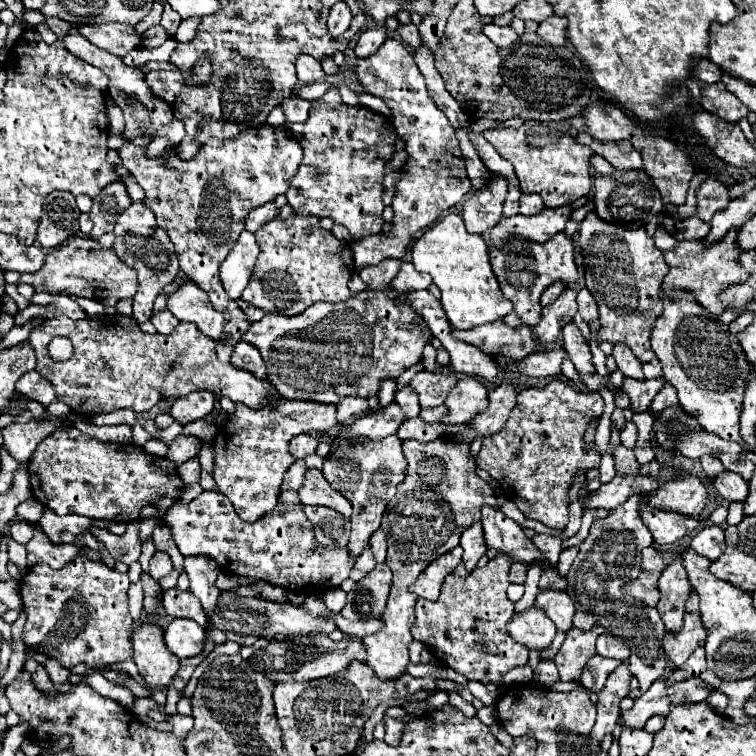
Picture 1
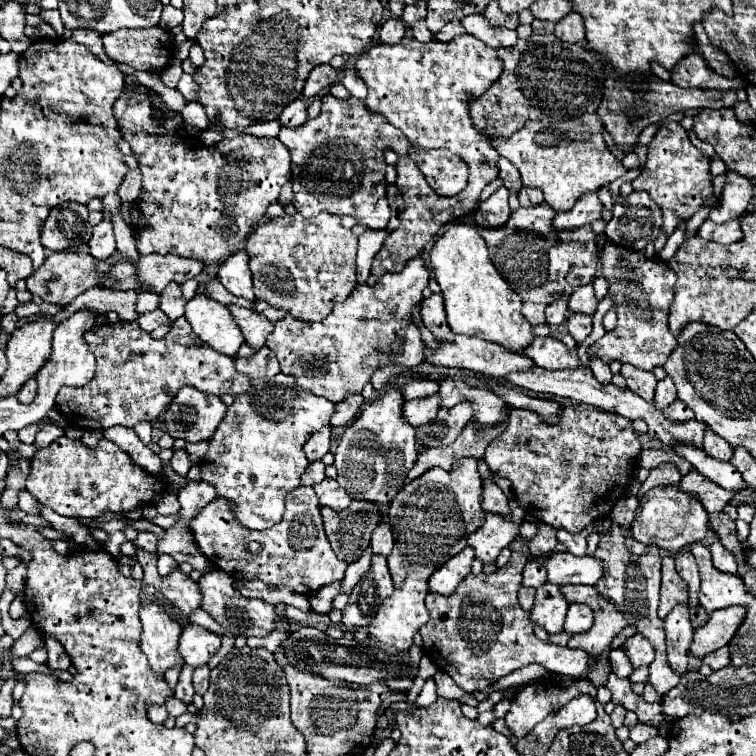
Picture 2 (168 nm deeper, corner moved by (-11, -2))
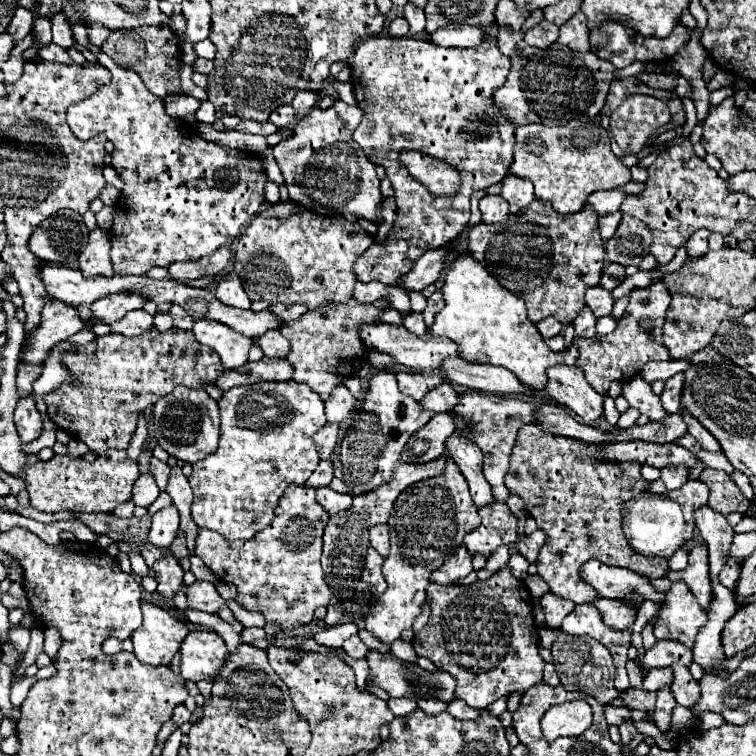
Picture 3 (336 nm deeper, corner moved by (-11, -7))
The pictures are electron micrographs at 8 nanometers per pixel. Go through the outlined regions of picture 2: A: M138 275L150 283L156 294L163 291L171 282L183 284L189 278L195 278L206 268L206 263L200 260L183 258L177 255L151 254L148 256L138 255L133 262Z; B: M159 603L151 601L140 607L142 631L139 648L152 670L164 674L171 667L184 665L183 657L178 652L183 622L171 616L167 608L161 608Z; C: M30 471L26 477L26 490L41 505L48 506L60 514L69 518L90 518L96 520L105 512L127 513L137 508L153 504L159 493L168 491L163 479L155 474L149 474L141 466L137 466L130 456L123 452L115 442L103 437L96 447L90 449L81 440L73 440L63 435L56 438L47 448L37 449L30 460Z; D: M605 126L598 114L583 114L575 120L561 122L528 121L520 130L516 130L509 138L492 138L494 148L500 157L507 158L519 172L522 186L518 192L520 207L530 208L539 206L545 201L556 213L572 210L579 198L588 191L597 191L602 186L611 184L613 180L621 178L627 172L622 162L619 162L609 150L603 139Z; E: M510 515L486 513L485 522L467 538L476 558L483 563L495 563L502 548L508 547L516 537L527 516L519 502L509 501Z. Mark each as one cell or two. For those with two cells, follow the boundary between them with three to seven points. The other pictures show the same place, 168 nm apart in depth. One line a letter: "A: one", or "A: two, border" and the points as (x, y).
A: one
B: one
C: one
D: two, border (522, 186), (537, 187), (541, 191), (544, 200)
E: one

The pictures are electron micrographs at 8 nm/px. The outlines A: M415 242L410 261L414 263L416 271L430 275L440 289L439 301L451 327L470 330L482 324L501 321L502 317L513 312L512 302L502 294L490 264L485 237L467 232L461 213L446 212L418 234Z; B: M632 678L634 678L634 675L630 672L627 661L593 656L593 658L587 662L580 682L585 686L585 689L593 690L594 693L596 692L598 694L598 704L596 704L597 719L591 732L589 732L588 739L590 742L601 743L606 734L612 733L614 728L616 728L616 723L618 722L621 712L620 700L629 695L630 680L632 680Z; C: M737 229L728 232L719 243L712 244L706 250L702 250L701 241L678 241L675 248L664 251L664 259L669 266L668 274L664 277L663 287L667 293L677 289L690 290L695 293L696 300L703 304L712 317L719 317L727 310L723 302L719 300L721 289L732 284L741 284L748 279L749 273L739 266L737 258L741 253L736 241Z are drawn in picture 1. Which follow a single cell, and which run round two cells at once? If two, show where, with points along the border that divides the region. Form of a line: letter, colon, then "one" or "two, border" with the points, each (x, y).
A: one
B: two, border (623, 661), (607, 676), (604, 685), (597, 693)
C: one

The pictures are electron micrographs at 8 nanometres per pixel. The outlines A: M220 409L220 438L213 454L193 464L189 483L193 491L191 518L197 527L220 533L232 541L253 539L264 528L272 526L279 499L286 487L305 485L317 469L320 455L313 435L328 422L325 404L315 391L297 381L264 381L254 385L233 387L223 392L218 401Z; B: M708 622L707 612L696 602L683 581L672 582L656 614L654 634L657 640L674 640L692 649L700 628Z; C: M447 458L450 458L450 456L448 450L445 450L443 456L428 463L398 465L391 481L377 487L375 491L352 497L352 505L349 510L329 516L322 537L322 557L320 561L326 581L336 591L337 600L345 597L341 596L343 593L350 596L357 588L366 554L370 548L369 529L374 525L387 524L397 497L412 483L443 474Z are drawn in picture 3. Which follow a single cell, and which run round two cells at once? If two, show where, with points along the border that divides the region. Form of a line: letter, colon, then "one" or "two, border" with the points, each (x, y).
A: one
B: one
C: one

